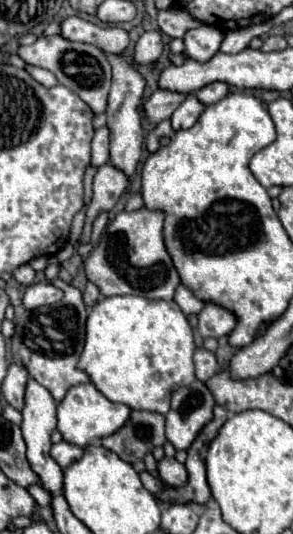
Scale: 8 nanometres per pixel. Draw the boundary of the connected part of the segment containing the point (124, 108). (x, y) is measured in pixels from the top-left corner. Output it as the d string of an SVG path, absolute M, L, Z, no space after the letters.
M108 55L110 63L112 63L112 89L108 95L108 129L110 129L110 165L116 167L118 171L122 171L126 177L132 177L136 171L136 165L140 161L142 155L142 125L140 125L140 113L138 113L138 105L142 101L142 93L144 93L144 79L140 77L140 73L136 71L136 67L132 63L128 63L122 55Z

